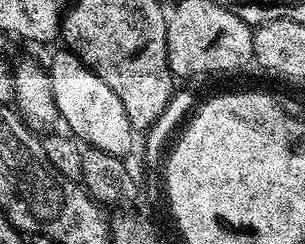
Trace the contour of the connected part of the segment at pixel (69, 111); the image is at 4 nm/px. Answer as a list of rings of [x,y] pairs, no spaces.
[[[60,51],[47,64],[58,117],[82,145],[107,150],[107,154],[122,158],[128,157],[133,148],[135,129],[127,118],[127,110],[123,110],[123,102],[119,102],[115,90],[111,90],[111,86],[107,86],[107,82],[94,74],[74,52]]]

